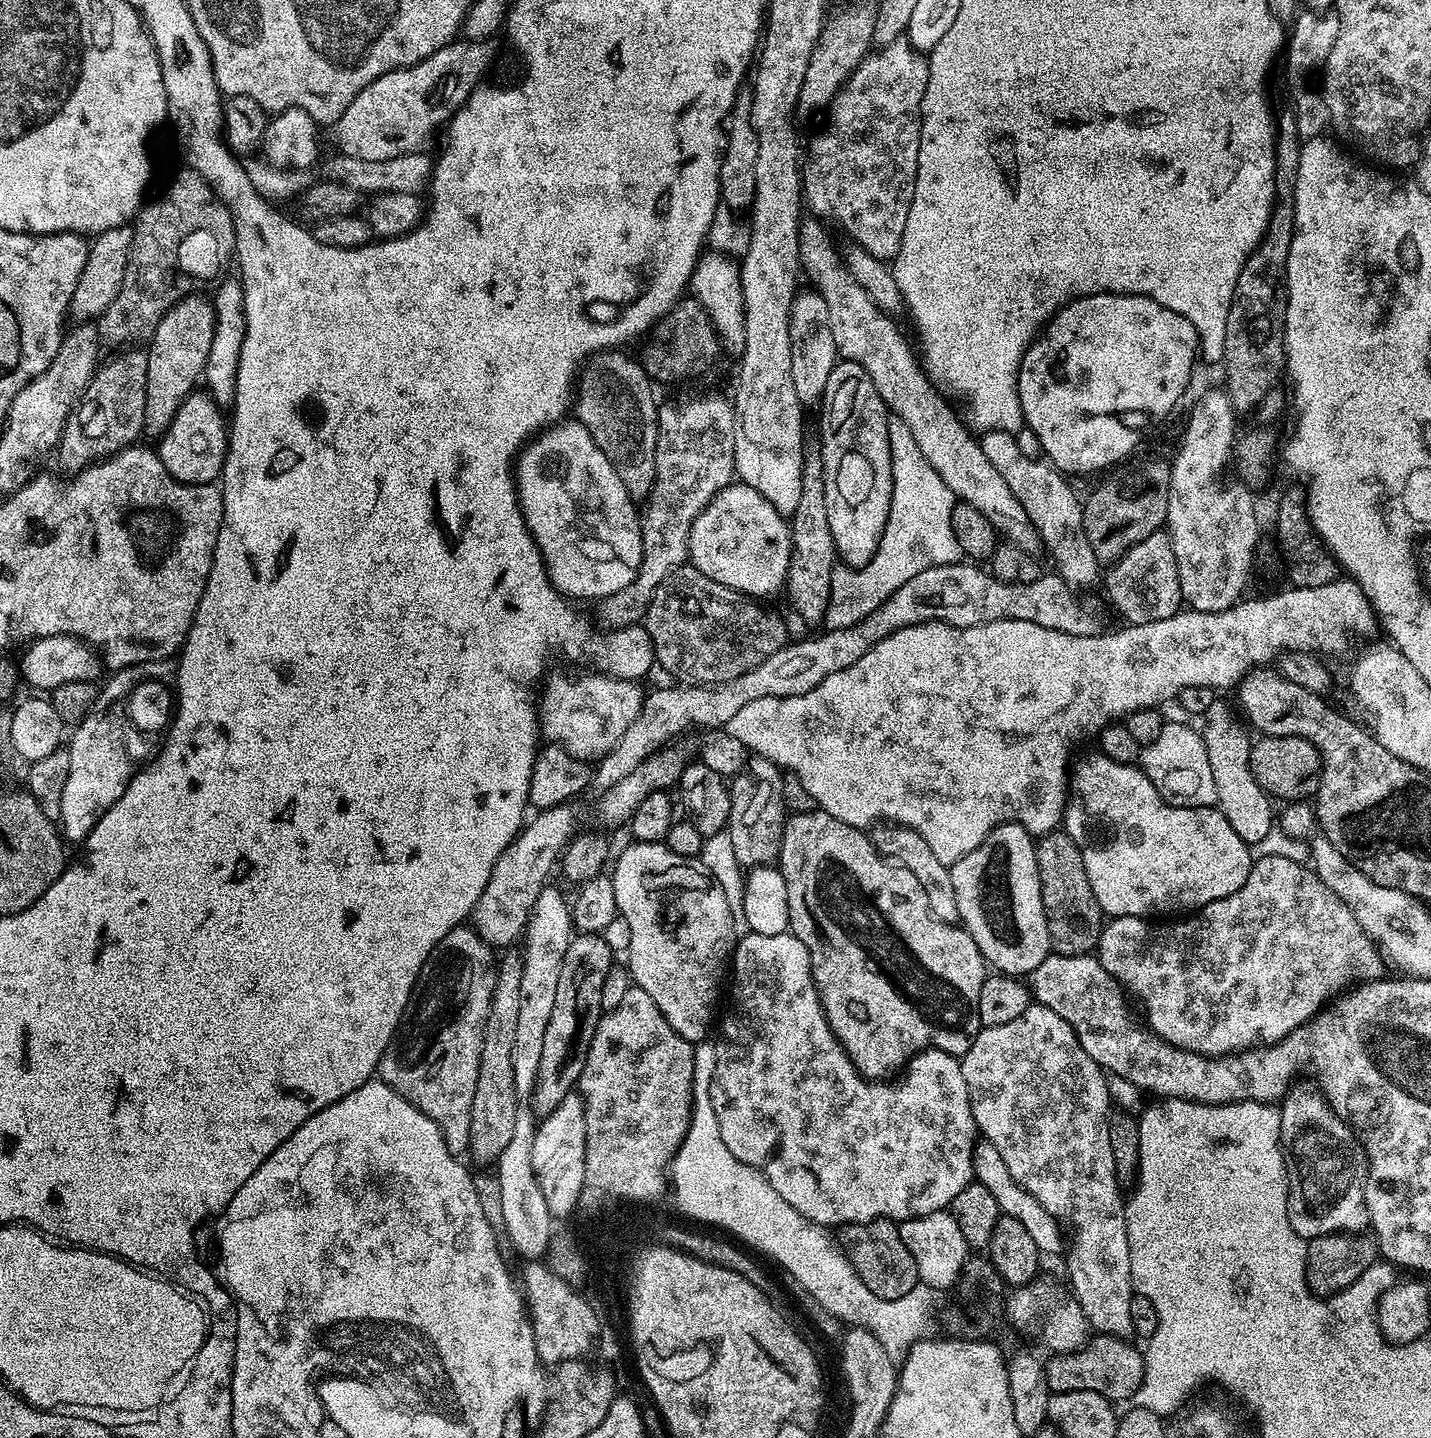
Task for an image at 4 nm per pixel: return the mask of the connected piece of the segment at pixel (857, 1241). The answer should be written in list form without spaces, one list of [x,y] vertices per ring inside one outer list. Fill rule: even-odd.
[[[871,1220],[865,1224],[841,1224],[835,1233],[834,1240],[839,1249],[850,1262],[850,1266],[878,1294],[878,1298],[893,1300],[902,1298],[902,1294],[910,1294],[920,1284],[918,1266],[914,1262],[914,1254],[906,1250],[906,1242],[902,1242],[897,1221]]]

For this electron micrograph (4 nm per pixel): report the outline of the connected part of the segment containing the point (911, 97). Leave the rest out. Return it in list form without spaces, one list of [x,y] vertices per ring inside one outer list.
[[[899,38],[892,44],[886,44],[869,51],[863,62],[853,70],[848,81],[840,88],[840,93],[828,105],[826,109],[828,125],[825,126],[824,133],[812,144],[812,161],[809,164],[807,161],[802,168],[802,196],[807,207],[809,204],[817,212],[813,212],[817,217],[833,216],[848,231],[847,235],[851,239],[859,242],[866,250],[870,250],[870,254],[874,254],[874,258],[885,262],[895,260],[897,254],[900,253],[902,234],[906,230],[906,218],[910,214],[910,206],[914,198],[914,182],[918,174],[918,150],[920,149],[920,107],[922,106],[922,98],[926,94],[927,85],[928,57],[925,53],[913,48],[907,39]]]

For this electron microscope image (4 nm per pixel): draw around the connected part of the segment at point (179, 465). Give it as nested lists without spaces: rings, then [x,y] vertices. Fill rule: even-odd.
[[[207,394],[187,396],[174,414],[174,422],[170,422],[164,435],[159,437],[158,455],[162,466],[178,482],[183,484],[211,484],[221,479],[224,470],[224,459],[228,453],[228,433],[226,416],[221,405]]]

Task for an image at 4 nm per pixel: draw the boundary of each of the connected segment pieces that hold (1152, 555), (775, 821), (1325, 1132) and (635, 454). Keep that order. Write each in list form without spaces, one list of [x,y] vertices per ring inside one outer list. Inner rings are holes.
[[[1163,531],[1153,532],[1148,539],[1144,539],[1136,547],[1132,547],[1131,550],[1124,555],[1121,561],[1117,561],[1111,568],[1113,568],[1108,574],[1108,594],[1111,602],[1116,606],[1117,610],[1126,618],[1125,621],[1128,624],[1145,624],[1146,622],[1162,621],[1164,618],[1170,618],[1177,615],[1183,607],[1183,594],[1181,592],[1180,574],[1177,570],[1177,558],[1174,556],[1171,537]]]
[[[757,755],[751,757],[746,774],[741,774],[731,781],[732,809],[726,831],[733,843],[738,863],[745,869],[772,866],[780,859],[786,823],[783,785],[781,769]]]
[[[1291,1091],[1280,1108],[1280,1142],[1286,1146],[1288,1161],[1288,1217],[1305,1242],[1316,1236],[1337,1234],[1360,1234],[1369,1227],[1368,1211],[1364,1201],[1366,1178],[1368,1177],[1368,1155],[1355,1132],[1340,1119],[1319,1091]]]
[[[601,350],[592,353],[583,361],[574,384],[574,416],[586,430],[590,430],[590,438],[610,458],[610,466],[622,478],[622,486],[633,498],[651,497],[652,487],[656,482],[656,447],[660,434],[660,409],[656,404],[654,381],[646,374],[643,364],[635,355],[627,356],[624,350]]]

